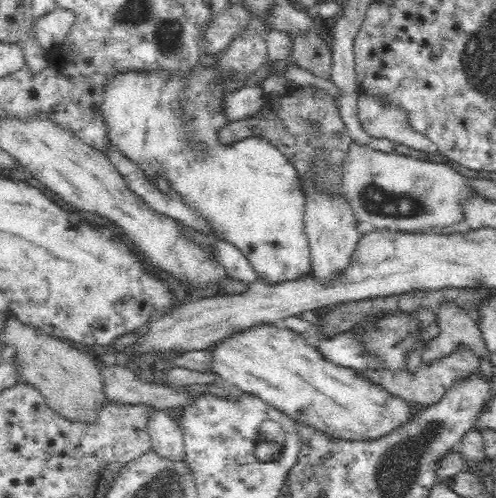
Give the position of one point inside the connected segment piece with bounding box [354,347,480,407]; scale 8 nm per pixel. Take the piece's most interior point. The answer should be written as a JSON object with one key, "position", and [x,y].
{"position":[430,382]}

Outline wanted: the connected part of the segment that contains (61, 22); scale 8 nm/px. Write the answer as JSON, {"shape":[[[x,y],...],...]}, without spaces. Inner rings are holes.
{"shape":[[[57,7],[51,13],[48,13],[45,19],[35,18],[31,26],[31,34],[41,48],[49,49],[56,46],[69,31],[69,28],[75,23],[75,14],[66,8]]]}

